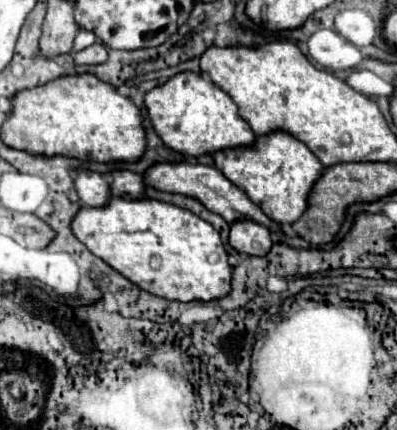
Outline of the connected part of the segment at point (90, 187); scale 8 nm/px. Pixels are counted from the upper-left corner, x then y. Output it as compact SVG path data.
M76 169L76 179L74 179L76 193L80 197L80 203L84 207L100 207L104 199L108 199L108 179L96 171L88 169Z

